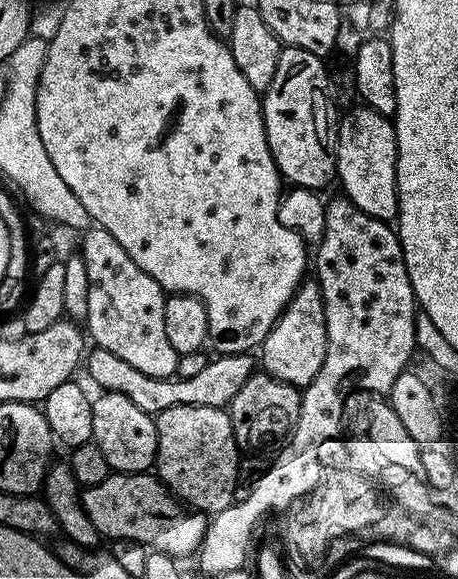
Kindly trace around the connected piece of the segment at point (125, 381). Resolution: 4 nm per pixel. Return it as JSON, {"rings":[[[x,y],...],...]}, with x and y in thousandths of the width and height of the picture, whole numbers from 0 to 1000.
{"rings":[[[207,598],[203,604],[186,615],[183,641],[186,646],[197,648],[207,670],[262,679],[279,686],[288,699],[314,706],[314,713],[338,720],[358,706],[376,706],[384,699],[500,705],[507,686],[524,679],[533,658],[541,658],[541,651],[559,641],[559,620],[552,611],[476,613],[461,618],[456,627],[445,630],[445,637],[424,646],[421,651],[352,655],[349,651],[323,651],[323,644],[306,644],[306,637],[288,637],[279,623],[262,623],[262,617],[253,617],[253,610],[236,610],[236,603]]]}

